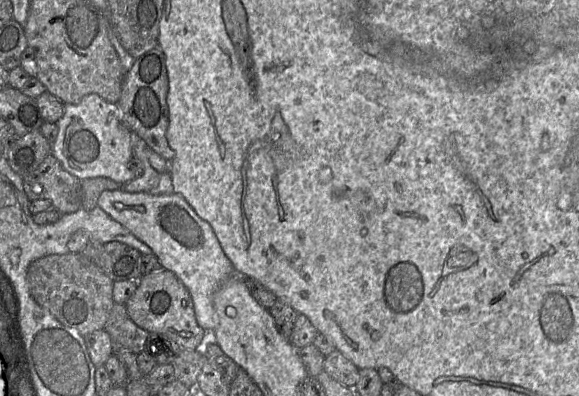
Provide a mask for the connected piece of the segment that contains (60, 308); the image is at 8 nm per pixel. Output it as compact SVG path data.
M69 252L34 260L28 267L27 282L34 300L63 325L76 329L82 336L104 329L114 305L114 281L87 255Z

